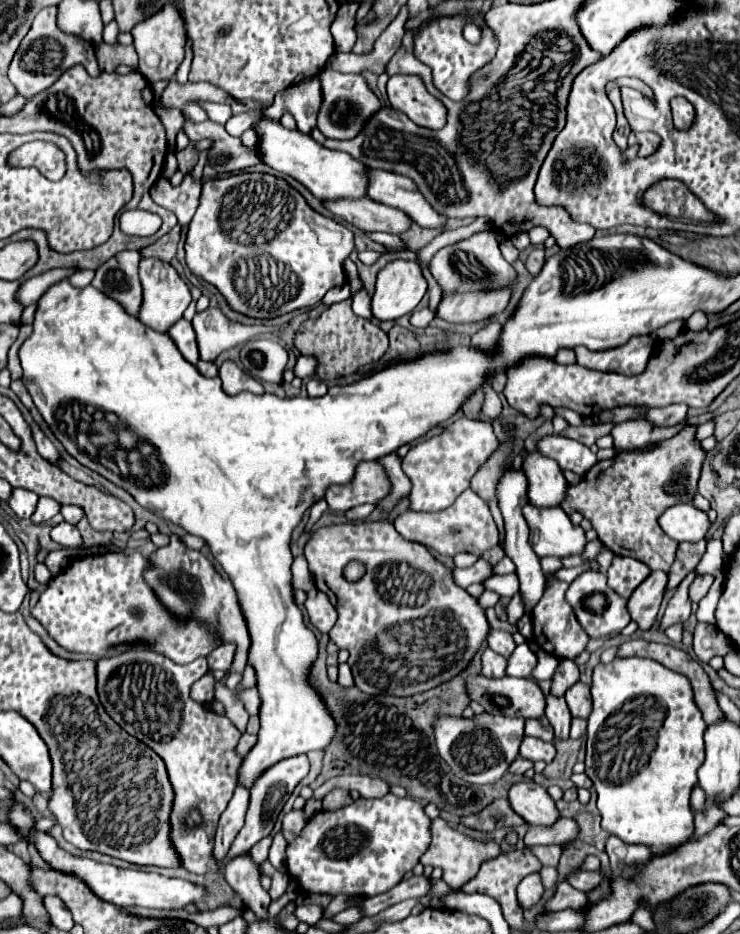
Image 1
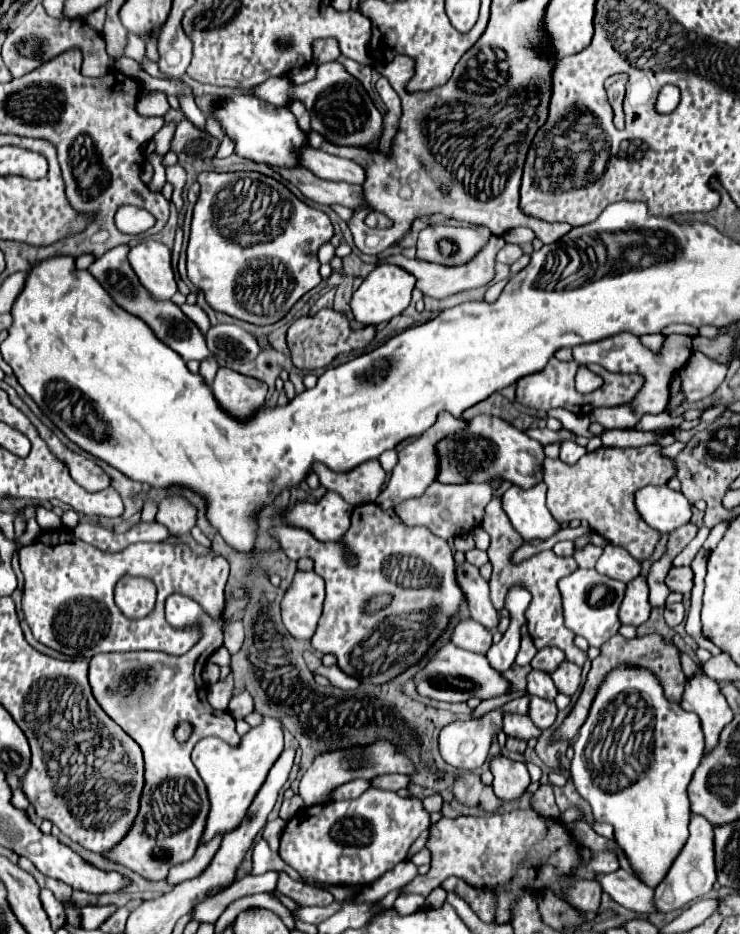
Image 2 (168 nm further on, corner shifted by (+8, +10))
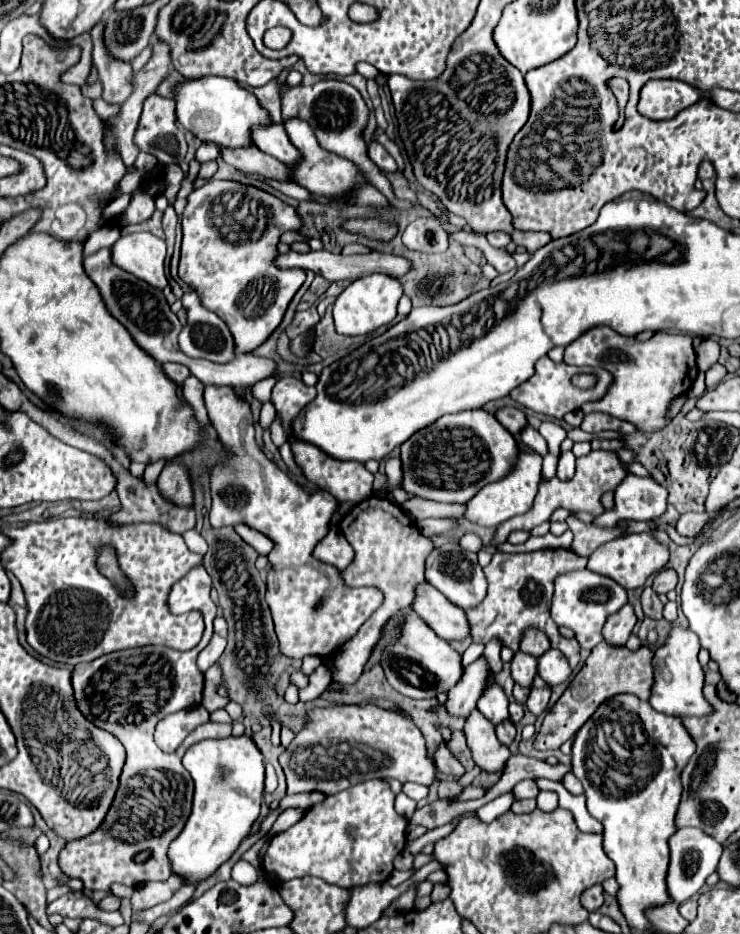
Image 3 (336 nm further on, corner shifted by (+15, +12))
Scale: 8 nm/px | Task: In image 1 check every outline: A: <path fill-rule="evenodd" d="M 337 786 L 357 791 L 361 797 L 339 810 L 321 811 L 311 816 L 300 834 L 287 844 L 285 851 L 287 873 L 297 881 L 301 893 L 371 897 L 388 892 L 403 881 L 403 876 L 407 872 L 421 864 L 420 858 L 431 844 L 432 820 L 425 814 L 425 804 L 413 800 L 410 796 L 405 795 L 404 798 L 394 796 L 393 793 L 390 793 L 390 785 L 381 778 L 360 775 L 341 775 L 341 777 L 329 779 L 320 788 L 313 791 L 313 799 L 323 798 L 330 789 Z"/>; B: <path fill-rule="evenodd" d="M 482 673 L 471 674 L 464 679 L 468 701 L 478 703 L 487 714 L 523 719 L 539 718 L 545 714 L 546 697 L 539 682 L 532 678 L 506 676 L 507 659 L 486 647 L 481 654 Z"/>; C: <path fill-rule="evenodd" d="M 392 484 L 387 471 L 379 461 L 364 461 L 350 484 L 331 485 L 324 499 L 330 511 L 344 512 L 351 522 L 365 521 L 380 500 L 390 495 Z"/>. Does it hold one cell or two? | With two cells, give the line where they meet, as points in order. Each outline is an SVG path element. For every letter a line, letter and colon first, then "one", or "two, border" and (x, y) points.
A: two, border (389, 793), (375, 798), (361, 797)
B: two, border (481, 675), (487, 677), (501, 677), (505, 675)
C: two, border (375, 505), (373, 503), (360, 503), (351, 507), (345, 513)

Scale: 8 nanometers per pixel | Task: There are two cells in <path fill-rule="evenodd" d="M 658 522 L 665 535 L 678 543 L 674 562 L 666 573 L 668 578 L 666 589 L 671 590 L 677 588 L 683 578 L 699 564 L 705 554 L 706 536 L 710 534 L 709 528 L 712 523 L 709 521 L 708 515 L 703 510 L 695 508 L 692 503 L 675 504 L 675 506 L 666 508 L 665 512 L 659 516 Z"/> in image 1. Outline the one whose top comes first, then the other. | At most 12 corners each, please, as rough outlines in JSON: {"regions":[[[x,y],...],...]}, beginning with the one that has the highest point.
{"regions":[[[692,503],[666,508],[658,522],[677,543],[706,539],[708,515]],[[707,540],[678,543],[667,587],[679,586],[699,564]]]}

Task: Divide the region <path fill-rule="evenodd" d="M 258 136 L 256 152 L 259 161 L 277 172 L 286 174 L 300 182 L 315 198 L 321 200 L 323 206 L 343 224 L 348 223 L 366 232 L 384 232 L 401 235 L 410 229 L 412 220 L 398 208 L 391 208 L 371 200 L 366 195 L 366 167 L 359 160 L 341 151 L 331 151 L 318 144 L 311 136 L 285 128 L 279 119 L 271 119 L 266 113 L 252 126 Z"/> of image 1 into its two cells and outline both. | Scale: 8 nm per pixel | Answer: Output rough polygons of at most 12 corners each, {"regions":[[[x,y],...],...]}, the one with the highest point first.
{"regions":[[[266,113],[259,161],[321,201],[366,195],[366,167]],[[364,195],[322,201],[343,224],[401,235],[412,220]]]}

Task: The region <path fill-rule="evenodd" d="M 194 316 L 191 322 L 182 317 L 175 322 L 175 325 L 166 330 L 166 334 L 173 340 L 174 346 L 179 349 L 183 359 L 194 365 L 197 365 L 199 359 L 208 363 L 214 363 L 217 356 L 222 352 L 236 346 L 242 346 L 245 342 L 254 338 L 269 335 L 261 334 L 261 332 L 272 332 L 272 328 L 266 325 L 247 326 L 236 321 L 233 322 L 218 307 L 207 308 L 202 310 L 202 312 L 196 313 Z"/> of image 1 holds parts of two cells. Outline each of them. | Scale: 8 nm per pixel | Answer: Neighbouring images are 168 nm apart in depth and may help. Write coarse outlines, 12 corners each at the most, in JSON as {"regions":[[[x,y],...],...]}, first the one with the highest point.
{"regions":[[[218,307],[196,313],[200,359],[217,356],[272,332],[233,322]],[[182,317],[166,330],[183,359],[200,355],[192,321]]]}

